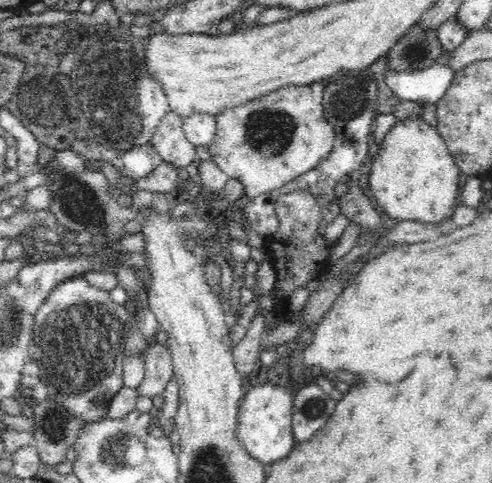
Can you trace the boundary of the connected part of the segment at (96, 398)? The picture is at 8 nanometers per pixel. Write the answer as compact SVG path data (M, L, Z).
M74 276L52 289L48 298L38 307L33 319L33 332L37 344L35 358L40 368L41 382L29 390L29 395L38 402L43 402L48 397L62 402L76 417L83 419L83 428L88 423L102 422L104 418L108 418L109 402L124 386L123 353L126 340L132 332L130 313L109 297L109 291L92 285L83 276Z

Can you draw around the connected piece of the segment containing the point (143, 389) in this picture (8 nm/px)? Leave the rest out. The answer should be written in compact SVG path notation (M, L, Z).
M152 341L145 352L146 374L138 391L143 397L151 399L164 394L168 382L174 378L174 364L166 346L157 341Z

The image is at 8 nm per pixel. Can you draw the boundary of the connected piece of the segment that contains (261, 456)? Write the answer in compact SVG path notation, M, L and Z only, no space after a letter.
M262 383L256 387L247 386L245 396L241 402L238 414L238 440L243 444L243 449L262 464L272 464L286 458L292 448L298 443L293 434L293 400L292 394L286 387Z

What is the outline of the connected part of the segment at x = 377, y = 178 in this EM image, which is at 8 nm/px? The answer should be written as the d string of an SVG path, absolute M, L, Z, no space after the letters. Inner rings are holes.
M421 117L404 118L398 121L386 134L383 143L378 148L378 154L372 158L369 173L369 185L374 200L392 220L415 220L422 224L440 224L448 220L456 210L460 194L461 170L450 155L447 144L437 131L437 127L428 124Z

